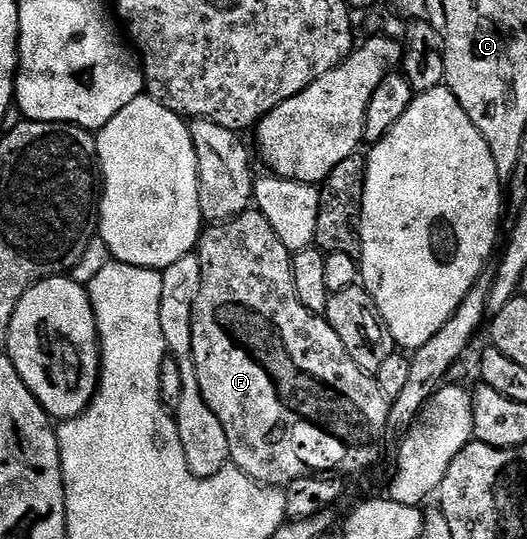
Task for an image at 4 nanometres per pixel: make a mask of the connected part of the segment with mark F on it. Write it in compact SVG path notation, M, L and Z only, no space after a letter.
M250 210L230 220L214 223L202 231L201 238L197 242L195 255L199 258L199 266L201 267L201 289L195 298L193 321L191 322L191 346L193 347L195 374L199 378L199 390L203 396L203 402L211 408L211 414L215 414L215 418L219 418L219 422L223 424L223 430L227 434L227 446L229 447L229 459L232 467L237 468L240 472L247 473L252 480L258 480L258 482L266 486L288 486L291 482L299 479L300 476L306 475L307 470L313 474L345 474L341 472L367 471L377 460L377 439L383 434L386 435L389 426L389 406L391 402L385 397L383 390L379 390L376 379L370 373L364 372L359 366L355 366L355 362L351 362L351 354L347 354L343 342L339 342L339 334L335 334L335 330L331 330L331 326L325 321L324 315L307 311L303 306L303 302L299 302L299 294L295 294L295 282L293 281L293 257L287 250L287 246L283 246L283 242L279 242L279 238L275 238L275 230L271 230L271 222L267 222L267 218L263 218L261 212Z

